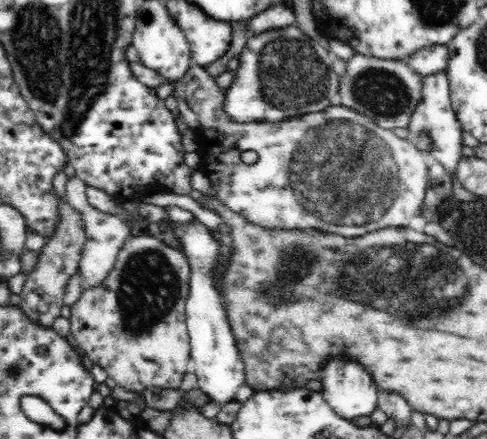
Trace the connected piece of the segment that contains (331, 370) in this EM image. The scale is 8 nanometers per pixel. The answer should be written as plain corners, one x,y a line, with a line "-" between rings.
334,358
330,360
322,372
322,385
321,390
326,402
334,409
334,412
344,420
354,420
359,416
369,416
376,410
378,402
378,388
372,380
372,376
360,366
354,364
352,360
344,360
344,358

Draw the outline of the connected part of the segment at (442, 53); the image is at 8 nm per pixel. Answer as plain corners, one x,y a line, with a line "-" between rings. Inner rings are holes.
436,44
417,50
404,59
407,65
414,69
420,76
430,76
446,70
449,59
447,44

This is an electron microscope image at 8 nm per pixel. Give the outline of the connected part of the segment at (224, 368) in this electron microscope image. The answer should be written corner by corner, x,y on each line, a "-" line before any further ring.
196,218
191,223
176,223
165,220
181,240
184,255
190,265
189,294
185,305
185,324
189,333
191,347
188,358
188,372
198,377
199,389
210,402
228,404
236,399
238,388
245,384
246,364
236,347
236,338
232,335
223,295
214,287
214,268
220,258
220,243
212,236
212,230

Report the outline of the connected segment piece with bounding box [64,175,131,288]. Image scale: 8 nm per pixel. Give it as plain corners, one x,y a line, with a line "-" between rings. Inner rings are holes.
77,175
68,177
64,201
71,204
72,208
75,208
81,214
83,220
83,227
87,237
79,262
79,276
81,277
81,284
89,288
101,286
104,279
114,268
116,257
131,234
130,228
120,216
98,211
98,209
90,205
85,193
86,185

